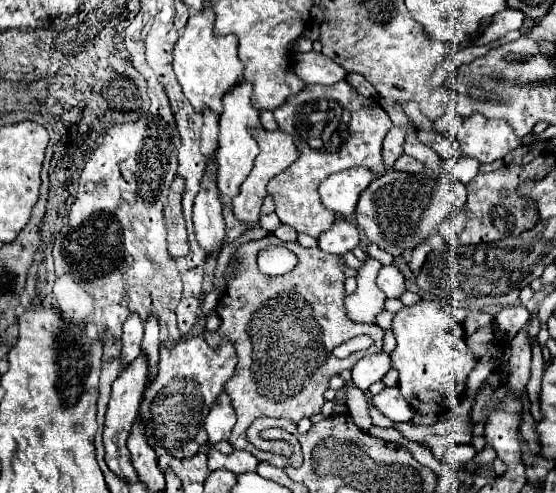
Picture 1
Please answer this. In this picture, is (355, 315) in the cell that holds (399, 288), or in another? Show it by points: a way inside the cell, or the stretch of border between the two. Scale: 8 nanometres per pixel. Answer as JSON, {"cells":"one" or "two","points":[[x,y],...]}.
{"cells":"two","points":[[382,267],[379,270],[376,283],[377,286],[385,293],[386,298]]}

